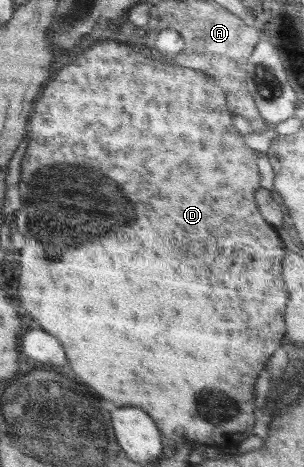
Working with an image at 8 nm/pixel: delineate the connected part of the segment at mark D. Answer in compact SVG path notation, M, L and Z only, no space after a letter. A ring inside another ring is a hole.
M99 40L90 46L90 50L84 52L86 56L80 54L76 62L58 70L56 78L42 92L42 98L39 95L35 99L34 114L30 116L28 122L30 142L20 166L21 207L18 210L20 224L16 224L20 234L24 230L24 238L28 242L22 250L22 256L18 256L18 260L22 260L20 302L48 334L56 336L62 342L74 374L78 374L82 382L92 386L102 398L112 400L118 406L140 406L152 416L158 430L170 440L216 442L212 444L214 447L220 446L220 442L234 442L234 440L240 442L248 438L246 434L252 434L252 426L256 422L252 414L256 408L252 390L258 372L264 368L264 362L285 345L285 338L282 340L282 336L287 331L284 324L284 308L288 300L288 290L280 278L284 244L280 236L272 230L272 226L264 222L254 202L254 192L260 188L260 174L258 174L254 150L244 144L238 130L232 126L230 110L226 106L226 96L222 88L218 88L218 82L212 80L208 74L144 58L136 54L130 46L126 46L126 43L112 40ZM44 166L46 166L46 204L44 204Z

